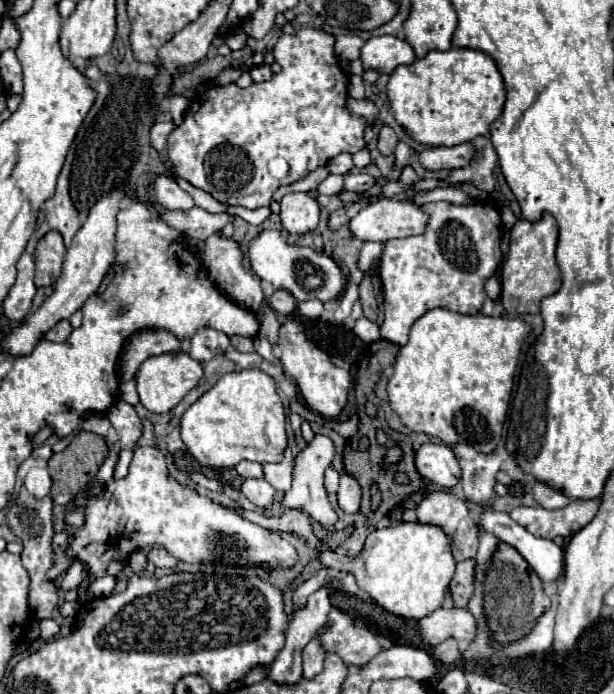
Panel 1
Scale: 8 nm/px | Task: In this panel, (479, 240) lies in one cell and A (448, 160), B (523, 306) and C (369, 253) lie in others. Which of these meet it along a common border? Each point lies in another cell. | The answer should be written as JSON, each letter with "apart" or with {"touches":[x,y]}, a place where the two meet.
{"A":"apart","B":{"touches":[500,265]},"C":{"touches":[381,250]}}

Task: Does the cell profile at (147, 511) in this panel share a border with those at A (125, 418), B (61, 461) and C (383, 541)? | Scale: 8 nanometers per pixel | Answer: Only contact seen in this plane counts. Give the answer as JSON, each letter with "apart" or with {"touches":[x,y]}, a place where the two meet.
{"A":{"touches":[128,466]},"B":{"touches":[79,492]},"C":{"touches":[254,522]}}

